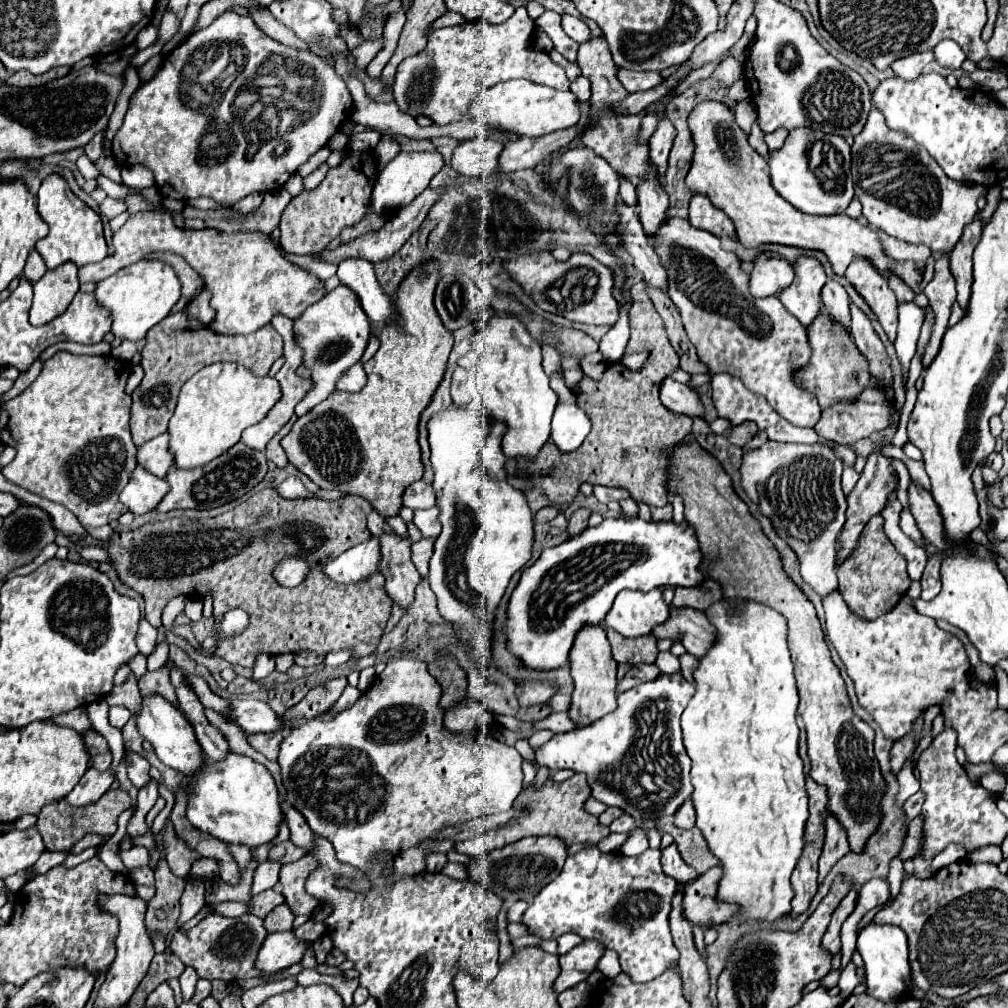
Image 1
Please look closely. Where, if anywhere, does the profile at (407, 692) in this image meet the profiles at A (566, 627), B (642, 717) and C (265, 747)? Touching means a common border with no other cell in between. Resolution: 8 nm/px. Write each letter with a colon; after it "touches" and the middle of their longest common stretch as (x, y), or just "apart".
A: apart
B: touches (522, 773)
C: touches (279, 747)

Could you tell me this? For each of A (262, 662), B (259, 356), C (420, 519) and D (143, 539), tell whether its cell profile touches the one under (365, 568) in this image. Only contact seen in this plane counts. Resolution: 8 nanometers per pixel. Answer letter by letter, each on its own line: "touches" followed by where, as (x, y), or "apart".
A: apart
B: apart
C: apart
D: touches (338, 556)

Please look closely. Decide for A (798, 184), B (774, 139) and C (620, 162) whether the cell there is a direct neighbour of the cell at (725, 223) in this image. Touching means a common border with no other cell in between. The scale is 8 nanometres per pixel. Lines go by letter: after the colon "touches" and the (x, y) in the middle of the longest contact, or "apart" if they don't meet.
A: apart
B: apart
C: apart

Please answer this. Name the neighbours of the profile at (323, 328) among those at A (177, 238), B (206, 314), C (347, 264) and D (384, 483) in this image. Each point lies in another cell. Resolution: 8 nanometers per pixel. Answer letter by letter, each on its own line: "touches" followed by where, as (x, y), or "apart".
A: touches (310, 304)
B: apart
C: touches (358, 300)
D: touches (317, 404)

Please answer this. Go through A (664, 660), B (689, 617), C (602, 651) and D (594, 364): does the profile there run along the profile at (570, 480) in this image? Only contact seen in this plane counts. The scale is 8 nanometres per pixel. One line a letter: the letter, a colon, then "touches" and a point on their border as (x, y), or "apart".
A: apart
B: apart
C: apart
D: touches (600, 377)

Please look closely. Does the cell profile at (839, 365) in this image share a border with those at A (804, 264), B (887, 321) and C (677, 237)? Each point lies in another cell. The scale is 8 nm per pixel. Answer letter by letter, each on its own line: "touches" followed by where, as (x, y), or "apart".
A: touches (815, 316)
B: apart
C: touches (801, 367)

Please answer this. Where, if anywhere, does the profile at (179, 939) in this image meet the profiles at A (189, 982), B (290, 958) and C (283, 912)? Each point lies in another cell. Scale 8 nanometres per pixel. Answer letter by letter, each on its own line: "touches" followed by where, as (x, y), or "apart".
A: touches (194, 970)
B: touches (256, 957)
C: touches (264, 927)

